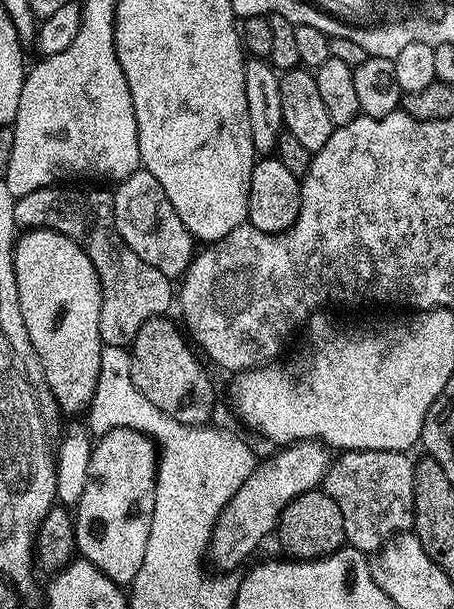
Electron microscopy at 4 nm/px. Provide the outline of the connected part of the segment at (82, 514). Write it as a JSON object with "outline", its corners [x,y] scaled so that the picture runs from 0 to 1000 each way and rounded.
{"outline":[[[249,701],[227,714],[200,737],[196,783],[187,790],[187,810],[161,839],[165,854],[165,895],[172,910],[196,920],[214,934],[231,941],[249,956],[286,961],[319,921],[319,888],[328,888],[328,862],[337,856],[337,816],[341,814],[341,768],[346,734],[335,722],[291,701]]]}

